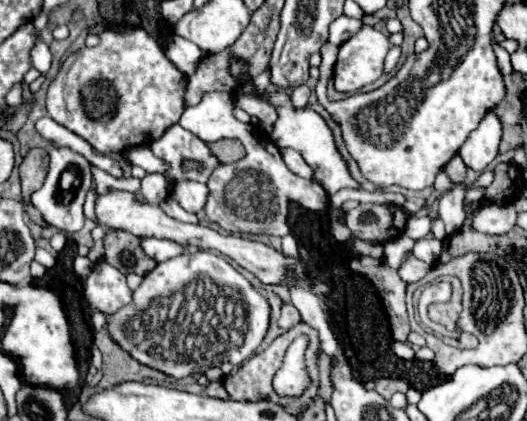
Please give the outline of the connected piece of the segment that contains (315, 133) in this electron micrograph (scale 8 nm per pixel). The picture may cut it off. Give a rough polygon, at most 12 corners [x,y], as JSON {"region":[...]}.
{"region":[[286,91],[272,143],[300,151],[314,179],[334,195],[358,189],[332,131],[308,107],[292,109]]}

